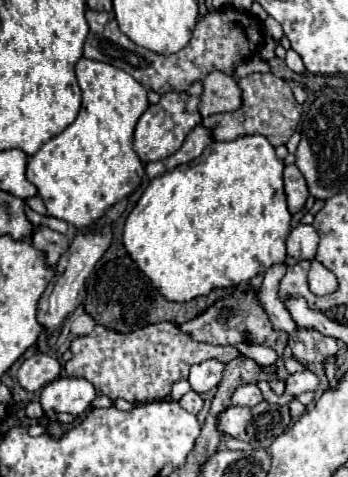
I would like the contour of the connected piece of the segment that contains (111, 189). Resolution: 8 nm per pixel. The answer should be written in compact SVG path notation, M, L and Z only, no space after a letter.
M80 58L76 78L82 90L78 118L30 156L26 176L36 186L50 216L84 230L142 182L144 166L132 150L132 136L138 118L148 108L148 98L132 76L98 60Z

